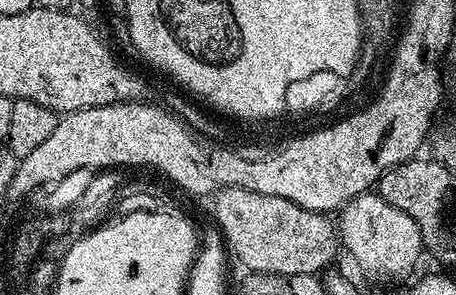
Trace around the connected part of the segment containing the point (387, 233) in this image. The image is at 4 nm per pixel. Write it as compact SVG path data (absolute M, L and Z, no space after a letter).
M367 192L352 199L341 209L340 215L339 239L366 275L400 278L413 270L424 247L421 231L408 214L386 202L379 193Z

